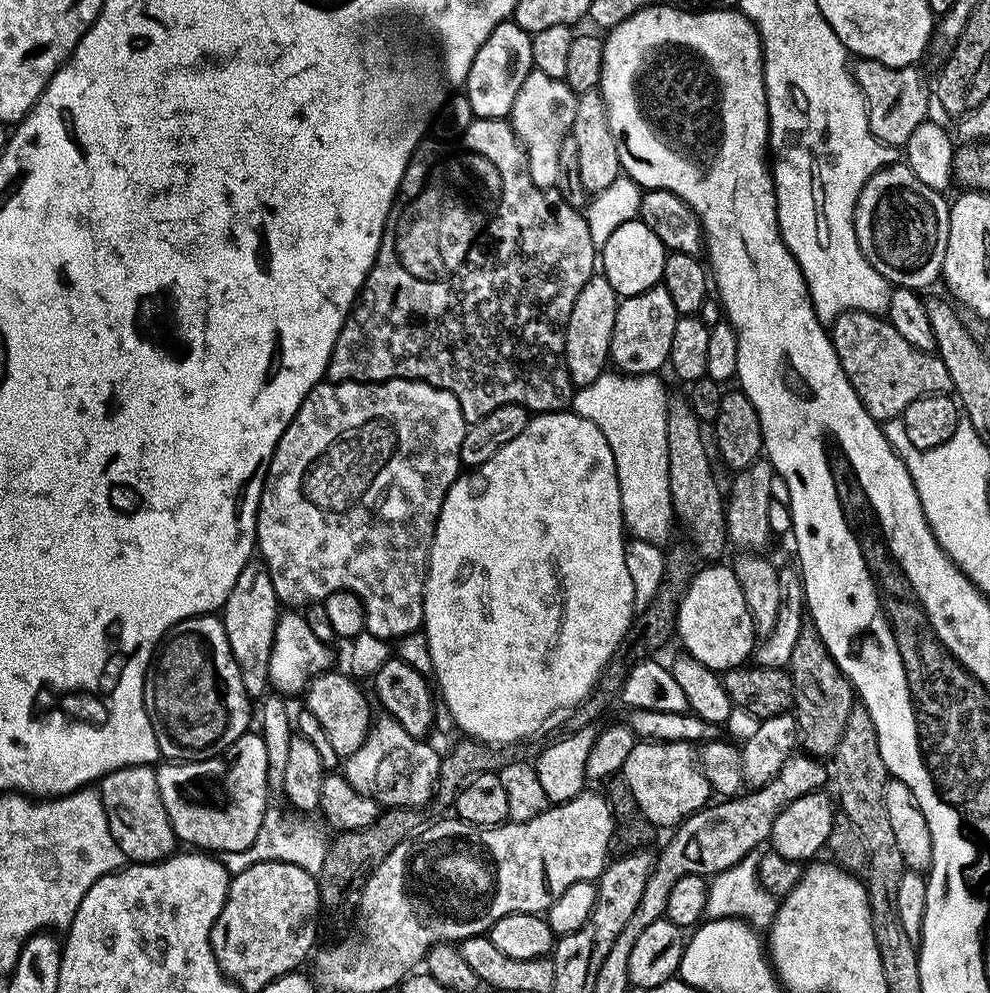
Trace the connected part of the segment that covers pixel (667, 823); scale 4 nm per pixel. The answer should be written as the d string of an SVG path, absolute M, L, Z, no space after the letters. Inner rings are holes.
M637 743L622 775L626 782L630 782L634 798L638 798L640 815L657 829L675 829L694 813L709 807L714 796L710 782L700 767L697 749L690 744Z

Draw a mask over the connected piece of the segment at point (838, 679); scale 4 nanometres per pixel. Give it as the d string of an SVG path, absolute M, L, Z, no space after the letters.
M810 624L805 625L799 635L797 649L794 650L788 670L792 677L794 718L801 732L802 744L806 746L805 751L817 759L826 760L826 757L829 759L839 751L849 719L856 710L855 689L848 679L842 675L840 667L837 666L829 651L826 650L826 644L822 642L821 636L817 634L815 627Z

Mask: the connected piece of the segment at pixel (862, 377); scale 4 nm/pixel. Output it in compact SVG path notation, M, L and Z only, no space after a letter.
M841 312L835 317L836 325L831 325L830 335L832 338L832 345L834 350L838 354L838 358L842 364L842 370L846 372L846 378L850 380L858 398L862 400L868 413L872 415L875 420L881 422L896 422L904 415L904 411L909 408L914 402L918 402L922 398L927 396L946 396L952 392L952 379L950 378L950 370L946 370L946 366L941 362L939 355L931 352L923 352L920 349L915 349L914 346L910 346L909 342L906 342L903 331L899 327L896 328L892 324L887 324L884 318L871 312Z

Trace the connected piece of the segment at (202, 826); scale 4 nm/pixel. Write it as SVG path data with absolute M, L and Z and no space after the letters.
M249 734L238 738L223 758L197 764L165 763L156 777L177 841L184 843L185 840L188 846L208 854L242 852L254 846L258 832L262 830L263 816L270 807L263 735Z

